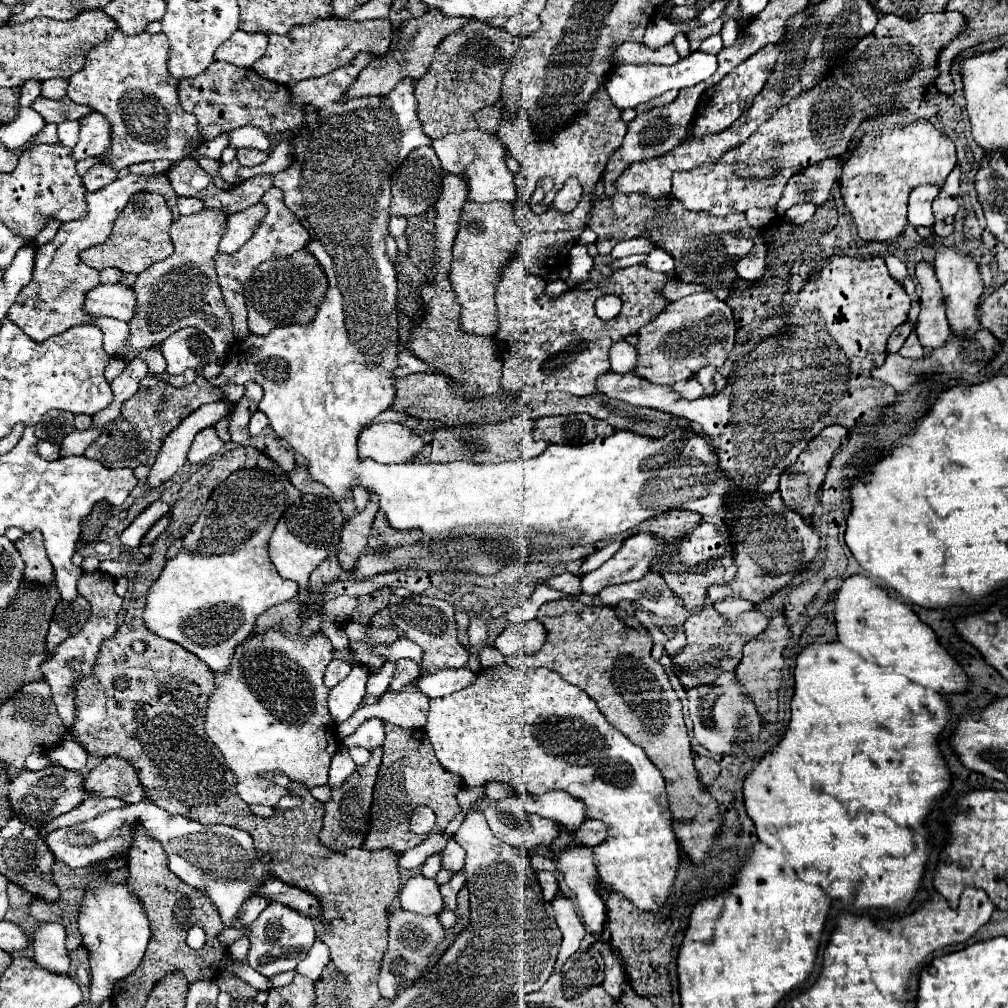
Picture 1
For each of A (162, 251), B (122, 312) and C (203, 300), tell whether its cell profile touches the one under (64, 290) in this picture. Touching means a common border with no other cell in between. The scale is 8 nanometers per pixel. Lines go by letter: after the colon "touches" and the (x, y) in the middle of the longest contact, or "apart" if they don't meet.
A: touches (107, 238)
B: touches (98, 315)
C: touches (126, 341)

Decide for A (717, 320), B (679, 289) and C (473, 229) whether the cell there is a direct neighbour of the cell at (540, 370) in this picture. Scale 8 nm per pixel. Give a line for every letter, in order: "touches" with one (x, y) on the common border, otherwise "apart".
A: touches (651, 318)
B: touches (663, 284)
C: touches (494, 293)

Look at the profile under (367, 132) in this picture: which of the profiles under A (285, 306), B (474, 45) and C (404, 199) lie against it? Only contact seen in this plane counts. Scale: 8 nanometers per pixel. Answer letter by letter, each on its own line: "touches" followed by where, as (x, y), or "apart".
A: touches (318, 301)
B: touches (417, 116)
C: touches (395, 169)

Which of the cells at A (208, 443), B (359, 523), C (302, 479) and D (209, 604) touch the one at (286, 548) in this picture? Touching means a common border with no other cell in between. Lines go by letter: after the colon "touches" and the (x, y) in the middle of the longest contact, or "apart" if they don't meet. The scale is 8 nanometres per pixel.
A: apart
B: touches (340, 537)
C: touches (317, 494)
D: touches (269, 556)

